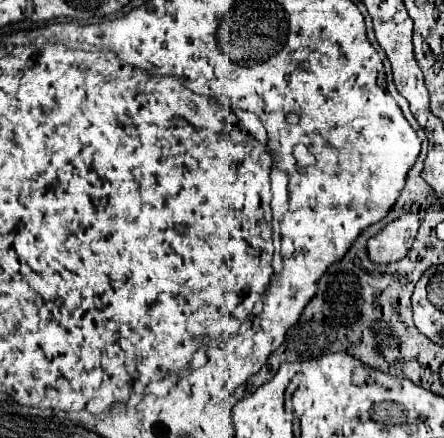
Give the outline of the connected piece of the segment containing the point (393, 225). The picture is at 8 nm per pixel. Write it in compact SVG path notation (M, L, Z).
M403 214L397 220L389 222L379 234L367 240L369 260L375 264L389 264L401 260L419 230L419 220L415 214Z

